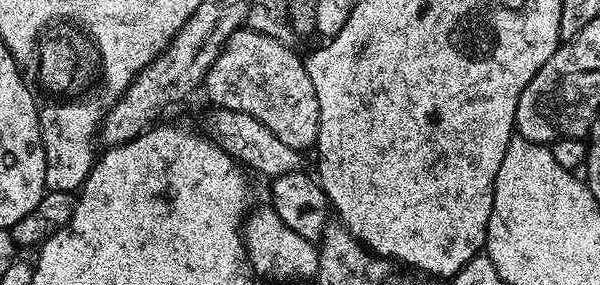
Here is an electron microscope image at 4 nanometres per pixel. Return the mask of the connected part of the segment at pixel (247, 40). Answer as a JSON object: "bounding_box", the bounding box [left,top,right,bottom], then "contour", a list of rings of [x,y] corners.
{"bounding_box":[204,26,319,150],"contour":[[[242,26],[231,35],[230,40],[225,44],[225,49],[219,54],[219,58],[215,58],[215,62],[211,66],[211,70],[205,75],[204,91],[209,91],[209,96],[214,100],[217,108],[226,108],[227,110],[239,110],[243,114],[251,114],[255,118],[259,118],[259,122],[263,122],[263,126],[267,126],[267,130],[271,130],[271,134],[275,134],[279,138],[279,142],[287,142],[287,146],[298,150],[312,149],[317,142],[319,134],[319,102],[315,98],[315,86],[311,86],[311,78],[305,69],[304,59],[293,53],[294,49],[290,45],[279,42],[275,38],[267,38],[267,34],[259,34],[252,32],[248,26]]]}

